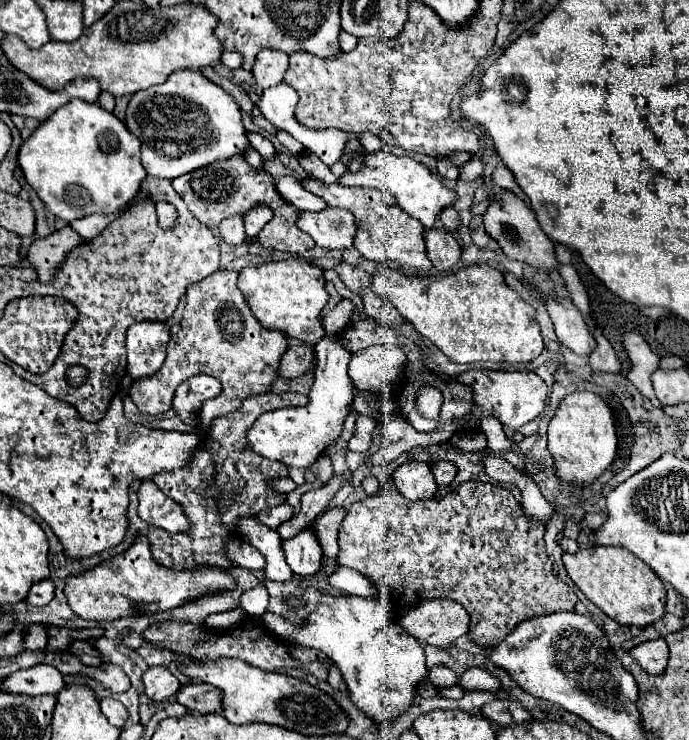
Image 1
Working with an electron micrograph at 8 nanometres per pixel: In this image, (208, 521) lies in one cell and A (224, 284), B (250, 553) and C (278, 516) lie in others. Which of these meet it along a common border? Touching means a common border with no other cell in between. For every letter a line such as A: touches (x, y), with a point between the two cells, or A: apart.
A: touches (232, 412)
B: touches (225, 554)
C: touches (270, 507)

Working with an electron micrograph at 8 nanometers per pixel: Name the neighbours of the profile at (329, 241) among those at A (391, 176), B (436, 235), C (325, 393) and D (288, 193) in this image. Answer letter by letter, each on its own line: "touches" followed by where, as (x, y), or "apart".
A: apart
B: apart
C: apart
D: touches (314, 211)

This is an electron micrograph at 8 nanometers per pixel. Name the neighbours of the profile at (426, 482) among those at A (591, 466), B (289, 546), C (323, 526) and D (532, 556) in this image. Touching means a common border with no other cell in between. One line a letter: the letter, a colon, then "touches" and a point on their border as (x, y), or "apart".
A: apart
B: apart
C: apart
D: touches (405, 496)

